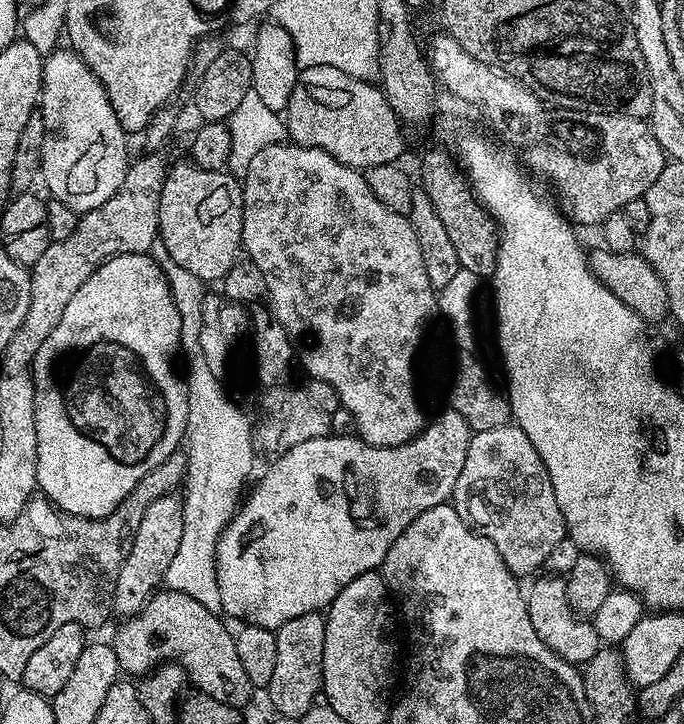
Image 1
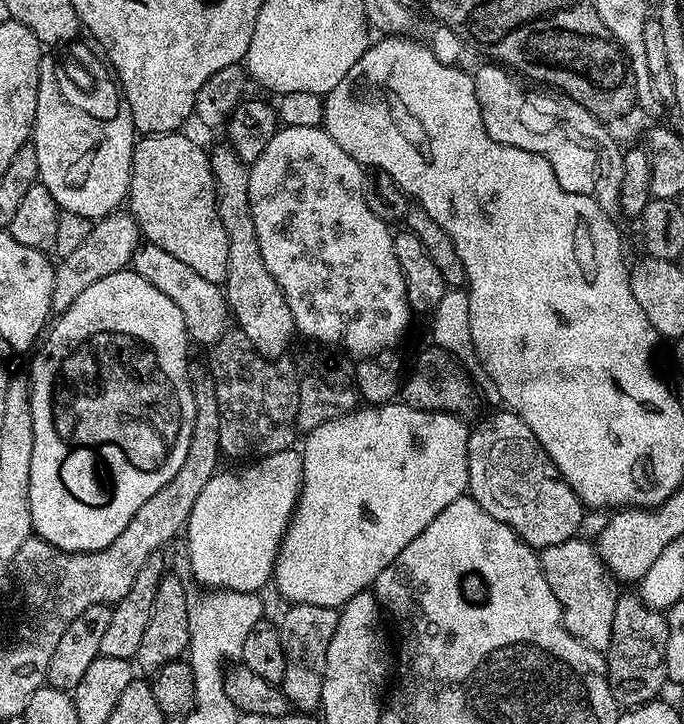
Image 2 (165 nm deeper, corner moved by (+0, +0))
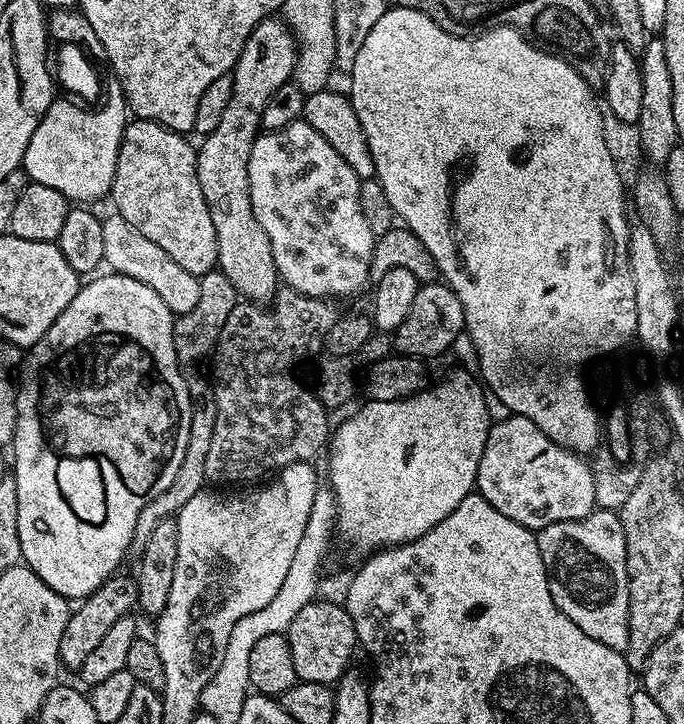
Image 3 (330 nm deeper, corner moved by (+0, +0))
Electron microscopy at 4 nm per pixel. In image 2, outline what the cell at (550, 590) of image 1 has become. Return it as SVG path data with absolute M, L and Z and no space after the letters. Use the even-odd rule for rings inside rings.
M573 538L549 548L541 548L538 555L542 574L546 576L550 590L554 590L554 598L558 598L560 603L566 630L570 630L574 638L586 642L586 646L607 653L612 641L618 584L608 575L608 568L597 554L595 543Z

